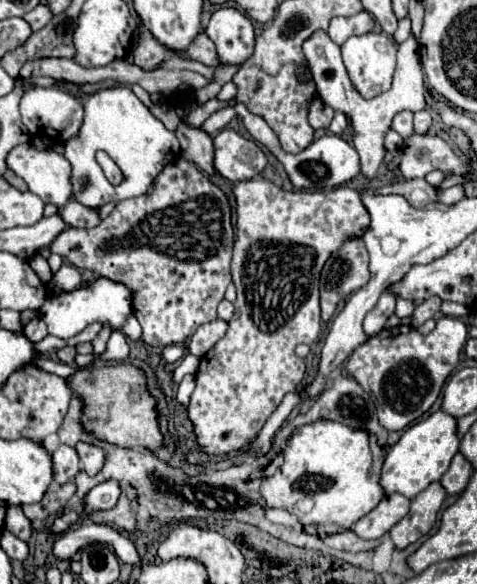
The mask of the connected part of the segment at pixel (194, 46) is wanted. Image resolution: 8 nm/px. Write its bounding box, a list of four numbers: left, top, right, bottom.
[179,33,219,67]

